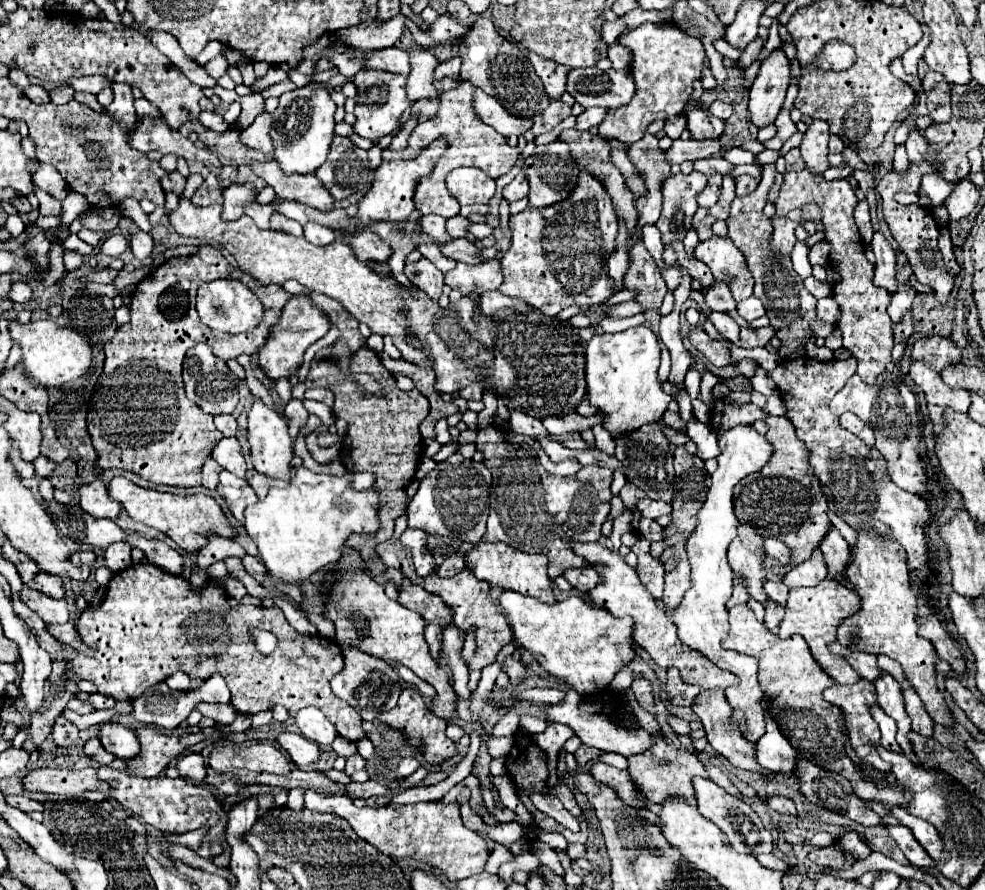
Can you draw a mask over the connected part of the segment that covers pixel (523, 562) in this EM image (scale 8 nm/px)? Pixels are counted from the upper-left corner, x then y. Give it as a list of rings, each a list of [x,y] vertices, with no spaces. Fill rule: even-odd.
[[[481,541],[479,547],[467,553],[467,567],[475,573],[477,579],[487,581],[491,587],[517,591],[529,597],[537,597],[545,603],[555,601],[551,579],[547,575],[547,557],[543,555],[529,555],[529,553],[521,553],[503,543],[483,543]]]

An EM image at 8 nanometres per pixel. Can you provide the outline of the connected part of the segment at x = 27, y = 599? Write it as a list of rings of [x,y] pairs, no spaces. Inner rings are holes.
[[[23,585],[19,593],[21,601],[35,611],[45,623],[67,623],[69,621],[69,611],[67,611],[67,601],[55,601],[51,597],[45,597],[43,593],[37,593]]]

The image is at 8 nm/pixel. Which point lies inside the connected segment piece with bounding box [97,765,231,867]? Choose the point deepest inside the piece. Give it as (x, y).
(174, 805)

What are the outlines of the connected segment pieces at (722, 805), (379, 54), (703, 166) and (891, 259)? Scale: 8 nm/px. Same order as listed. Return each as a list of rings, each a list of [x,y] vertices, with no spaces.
[[[695,777],[693,785],[695,785],[695,797],[697,797],[697,809],[699,809],[699,813],[703,817],[711,819],[727,835],[729,843],[735,847],[737,853],[749,853],[749,855],[771,853],[771,849],[773,849],[771,833],[763,827],[763,823],[757,817],[757,813],[745,801],[741,801],[741,799],[725,793],[725,789],[721,789],[711,779]]]
[[[397,47],[375,51],[375,53],[365,57],[365,69],[383,69],[383,71],[401,73],[403,77],[407,77],[409,71],[411,71],[409,53],[401,51]]]
[[[707,157],[707,159],[693,161],[693,169],[699,171],[699,173],[707,173],[707,175],[713,175],[713,173],[729,175],[733,165],[729,161],[725,161],[723,157]]]
[[[877,231],[873,235],[873,241],[869,243],[871,251],[875,253],[877,259],[877,267],[875,267],[875,279],[873,283],[877,287],[887,289],[889,293],[897,291],[897,279],[895,279],[895,251],[891,249],[891,245],[887,243],[887,239],[881,235],[881,231]]]

